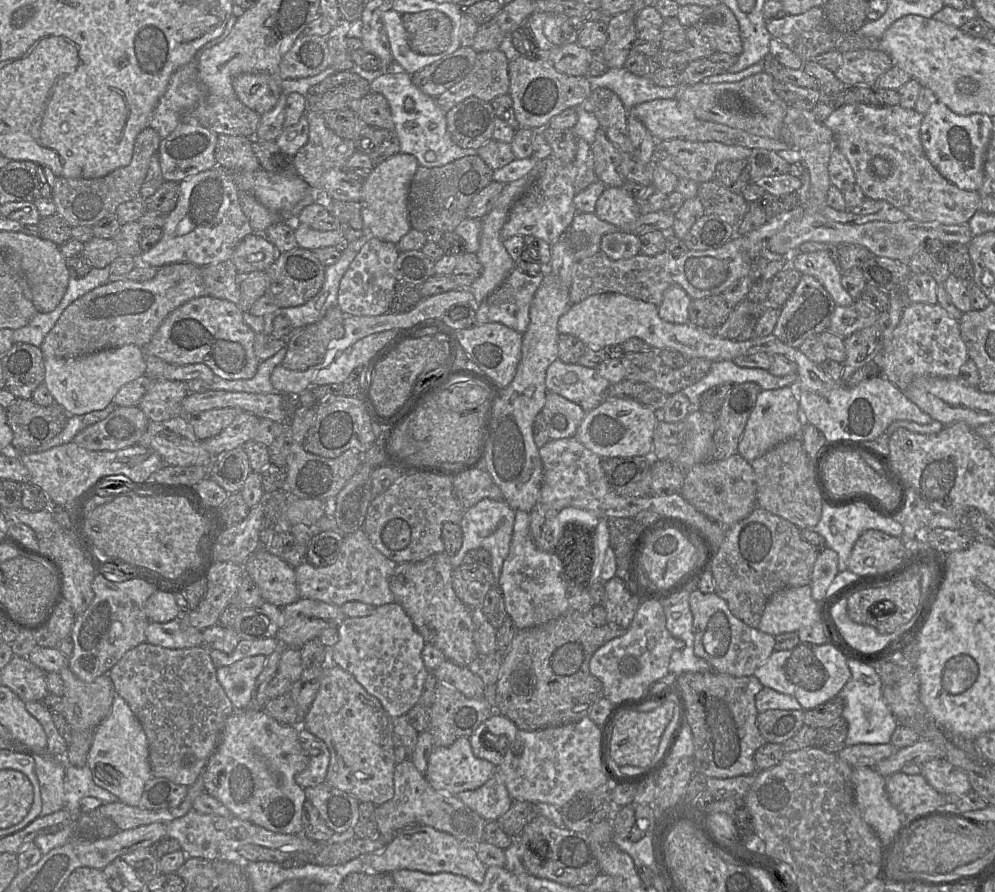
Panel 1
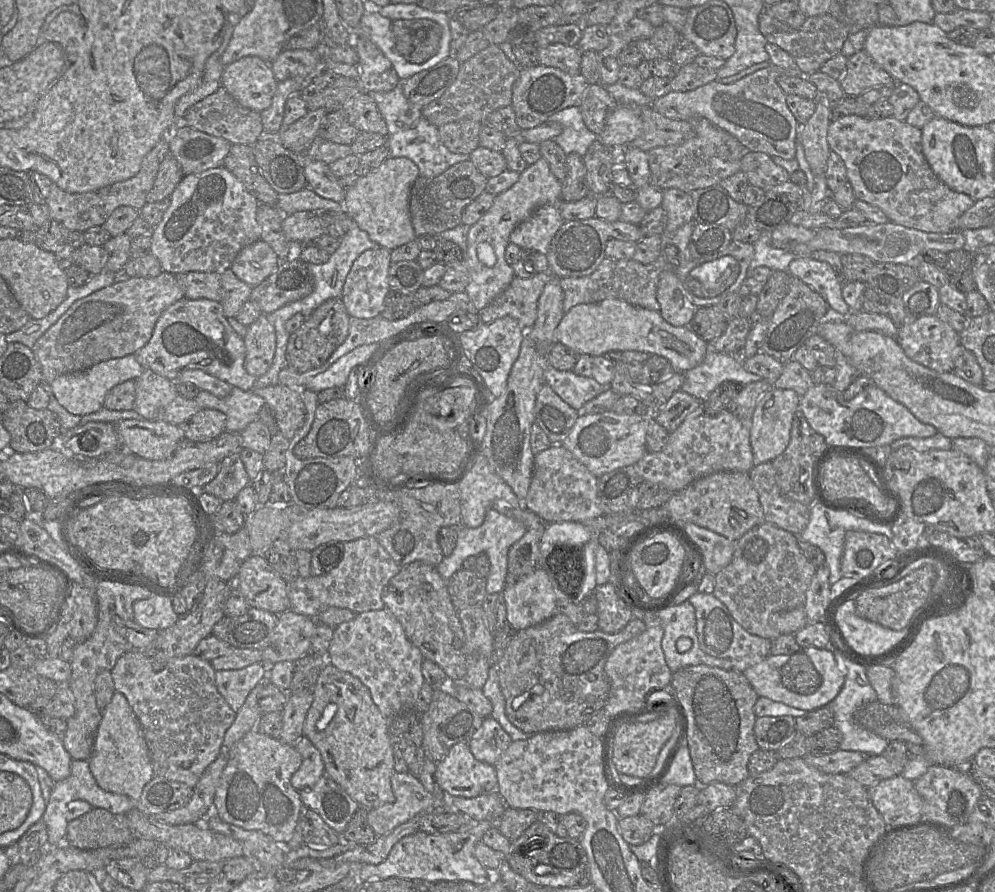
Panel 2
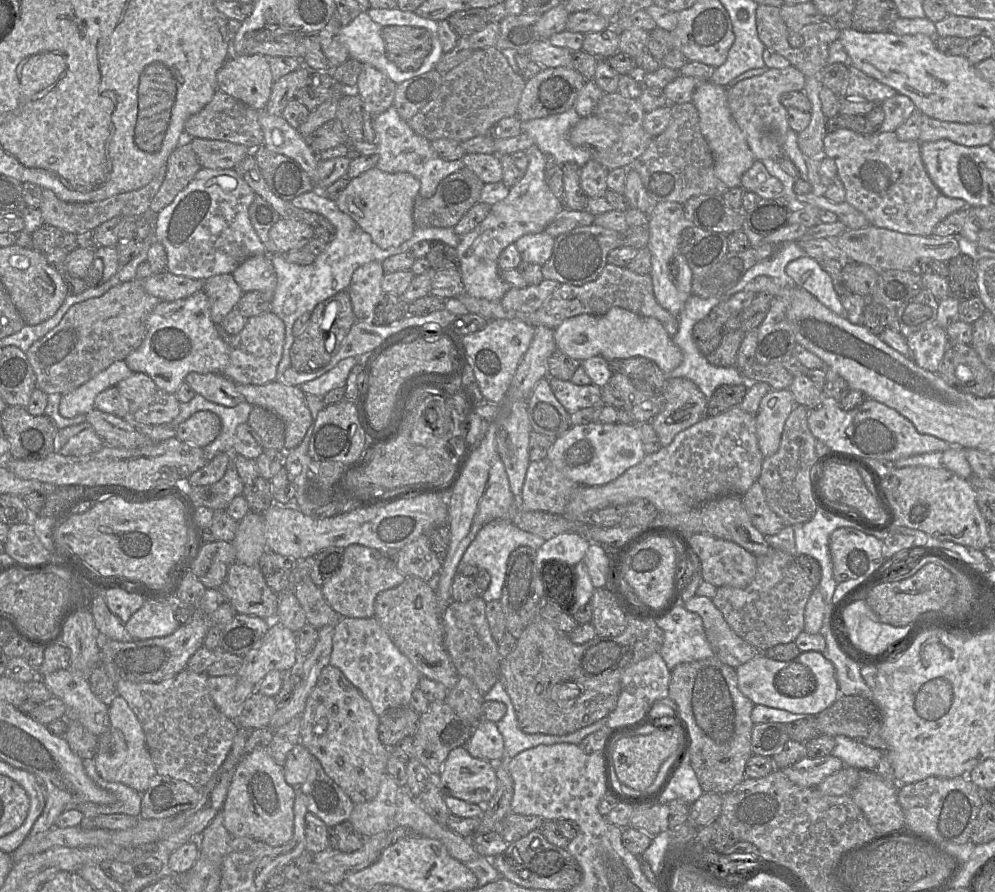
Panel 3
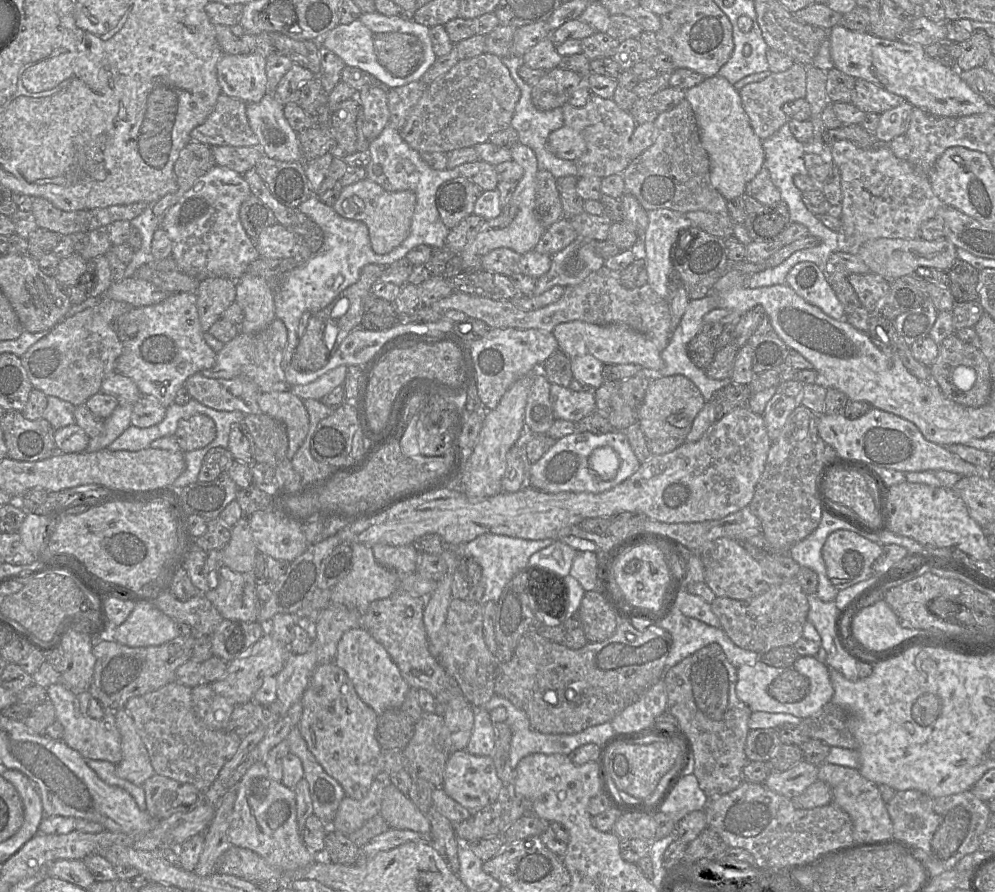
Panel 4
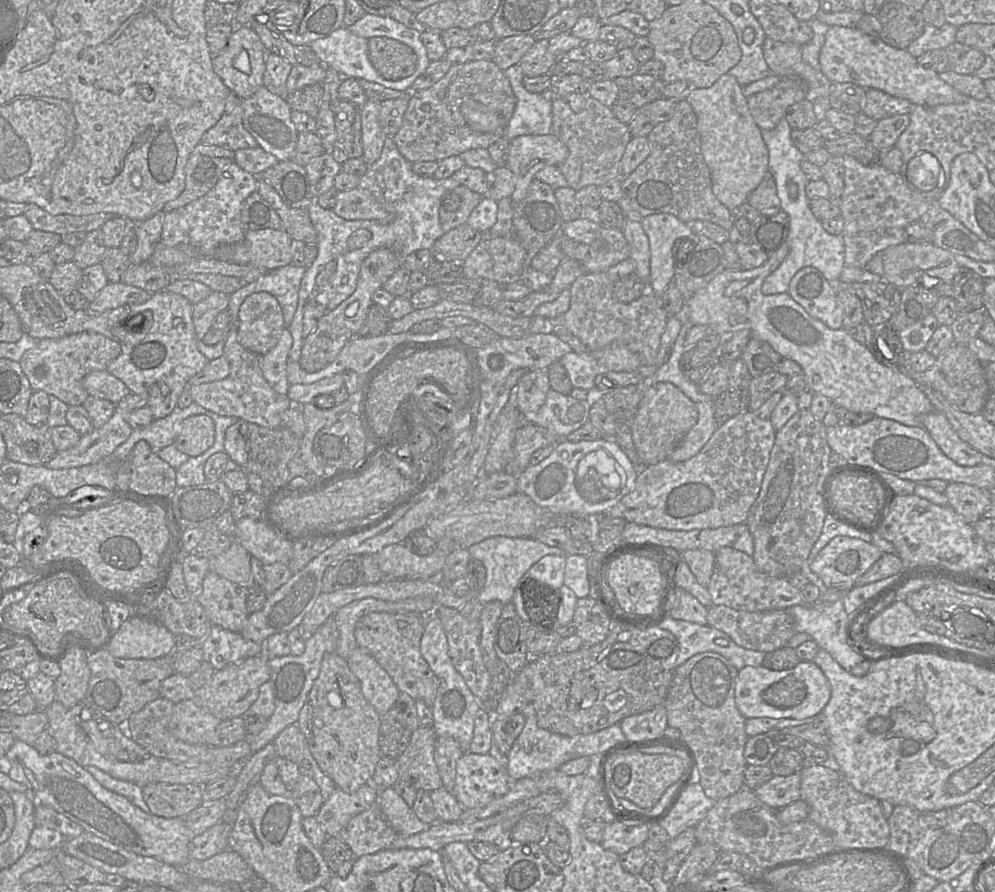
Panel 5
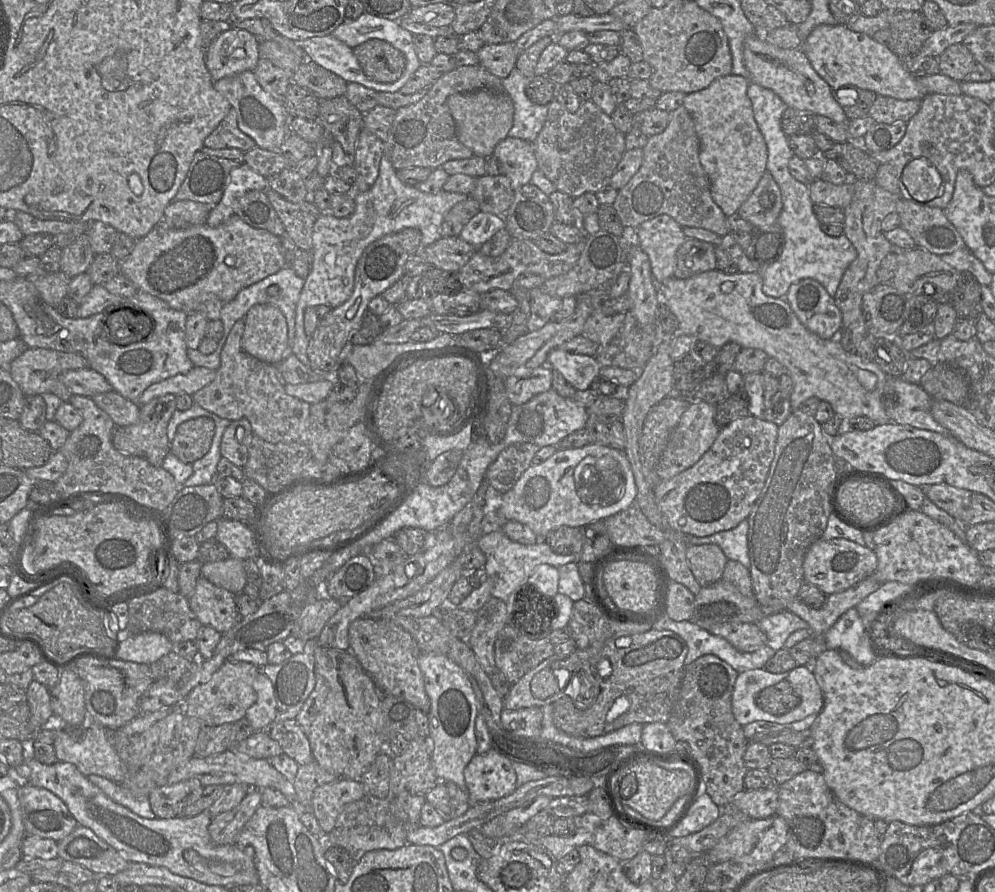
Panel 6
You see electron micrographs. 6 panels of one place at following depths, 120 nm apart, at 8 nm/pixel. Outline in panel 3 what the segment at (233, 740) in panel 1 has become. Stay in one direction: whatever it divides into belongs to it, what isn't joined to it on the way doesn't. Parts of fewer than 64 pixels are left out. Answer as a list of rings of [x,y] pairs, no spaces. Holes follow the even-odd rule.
[[[267,748],[245,754],[235,768],[227,797],[222,807],[224,826],[235,837],[249,837],[271,847],[290,841],[294,831],[296,790],[284,778],[284,767],[269,755]]]

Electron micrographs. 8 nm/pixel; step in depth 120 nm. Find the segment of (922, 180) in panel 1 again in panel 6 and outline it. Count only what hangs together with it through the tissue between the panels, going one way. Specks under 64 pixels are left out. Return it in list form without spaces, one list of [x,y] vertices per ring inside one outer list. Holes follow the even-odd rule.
[[[852,181],[854,195],[851,203],[843,210],[845,220],[843,230],[846,237],[857,251],[856,259],[843,274],[837,292],[834,296],[835,304],[842,313],[842,328],[848,327],[862,315],[862,299],[865,293],[879,284],[877,270],[884,257],[893,249],[893,245],[886,239],[882,231],[882,223],[889,214],[897,213],[896,203],[900,195],[895,195],[878,186],[875,181]]]

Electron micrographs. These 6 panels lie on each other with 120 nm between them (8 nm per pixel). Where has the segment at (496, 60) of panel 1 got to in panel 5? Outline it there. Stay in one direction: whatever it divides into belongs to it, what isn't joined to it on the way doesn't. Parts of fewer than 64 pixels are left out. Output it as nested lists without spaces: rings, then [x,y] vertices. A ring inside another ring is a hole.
[[[474,60],[454,64],[433,86],[411,92],[402,125],[399,131],[391,136],[401,155],[411,163],[441,161],[450,156],[459,156],[471,149],[487,149],[503,138],[501,134],[477,132],[467,124],[460,107],[468,99],[475,100],[489,111],[501,115],[507,125],[517,102],[509,79],[492,60]]]

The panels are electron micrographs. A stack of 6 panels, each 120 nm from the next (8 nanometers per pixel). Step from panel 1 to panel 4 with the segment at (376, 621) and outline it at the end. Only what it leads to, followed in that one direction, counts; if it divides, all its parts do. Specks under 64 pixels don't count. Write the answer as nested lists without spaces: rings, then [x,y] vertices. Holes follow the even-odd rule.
[[[361,626],[350,629],[343,634],[337,646],[334,663],[347,674],[360,699],[372,708],[377,716],[380,716],[388,709],[400,708],[406,694],[411,689],[401,676],[397,665],[393,662],[386,649]]]

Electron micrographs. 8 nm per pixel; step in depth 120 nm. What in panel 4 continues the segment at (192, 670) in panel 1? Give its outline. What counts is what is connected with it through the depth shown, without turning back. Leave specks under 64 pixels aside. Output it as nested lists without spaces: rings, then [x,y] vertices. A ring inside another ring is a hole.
[[[173,681],[153,692],[130,698],[125,709],[132,717],[147,749],[154,772],[178,782],[192,784],[205,792],[215,781],[224,764],[235,755],[242,738],[226,730],[210,730],[205,727],[194,714],[191,692],[192,688]]]

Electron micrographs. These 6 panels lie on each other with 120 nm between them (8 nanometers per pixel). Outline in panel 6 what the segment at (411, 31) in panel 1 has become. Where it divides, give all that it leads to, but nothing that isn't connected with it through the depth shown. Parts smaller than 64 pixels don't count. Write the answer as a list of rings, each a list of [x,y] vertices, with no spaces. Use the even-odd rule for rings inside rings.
[[[369,39],[356,46],[353,53],[365,76],[378,83],[393,83],[403,74],[404,54],[390,43]]]

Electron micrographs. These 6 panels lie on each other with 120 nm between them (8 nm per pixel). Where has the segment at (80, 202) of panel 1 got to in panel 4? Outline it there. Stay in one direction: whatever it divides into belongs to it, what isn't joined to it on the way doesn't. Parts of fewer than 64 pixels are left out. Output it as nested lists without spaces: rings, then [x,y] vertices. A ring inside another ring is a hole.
[[[34,197],[32,213],[38,227],[68,236],[76,232],[89,233],[118,220],[130,222],[149,206],[151,205],[145,202],[135,202],[104,208],[64,211],[55,207],[45,198]]]

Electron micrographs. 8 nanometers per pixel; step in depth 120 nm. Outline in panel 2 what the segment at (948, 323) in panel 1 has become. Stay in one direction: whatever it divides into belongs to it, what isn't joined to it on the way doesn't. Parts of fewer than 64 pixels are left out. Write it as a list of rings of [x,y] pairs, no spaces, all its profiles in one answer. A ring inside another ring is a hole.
[[[937,314],[899,327],[896,340],[912,361],[940,373],[953,372],[959,333]]]

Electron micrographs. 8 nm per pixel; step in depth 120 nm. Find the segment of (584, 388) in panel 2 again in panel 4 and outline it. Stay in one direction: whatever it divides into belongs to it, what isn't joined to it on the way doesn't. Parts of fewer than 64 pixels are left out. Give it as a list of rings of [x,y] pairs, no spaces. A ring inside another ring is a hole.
[[[551,384],[550,398],[556,419],[576,423],[596,410],[593,391],[574,391],[569,387]]]

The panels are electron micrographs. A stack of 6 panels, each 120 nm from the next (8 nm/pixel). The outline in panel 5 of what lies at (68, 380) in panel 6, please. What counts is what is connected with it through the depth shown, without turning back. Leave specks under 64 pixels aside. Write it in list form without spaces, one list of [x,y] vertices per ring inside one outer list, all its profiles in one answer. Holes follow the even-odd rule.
[[[95,370],[87,374],[82,384],[90,396],[109,400],[117,404],[130,392],[123,381],[106,370]]]

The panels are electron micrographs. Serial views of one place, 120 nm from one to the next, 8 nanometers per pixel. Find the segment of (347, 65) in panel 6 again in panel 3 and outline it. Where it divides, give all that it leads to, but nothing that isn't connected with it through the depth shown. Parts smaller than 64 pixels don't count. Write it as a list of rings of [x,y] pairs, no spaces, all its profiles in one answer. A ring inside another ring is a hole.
[[[362,11],[350,24],[342,26],[340,29],[340,41],[346,47],[349,58],[359,61],[361,64],[369,64],[378,71],[386,75],[397,85],[405,80],[425,74],[428,71],[435,69],[436,64],[444,54],[438,37],[432,37],[432,50],[425,59],[422,66],[415,71],[403,72],[399,70],[394,63],[386,57],[385,44],[382,38],[382,28],[375,23],[367,11]]]

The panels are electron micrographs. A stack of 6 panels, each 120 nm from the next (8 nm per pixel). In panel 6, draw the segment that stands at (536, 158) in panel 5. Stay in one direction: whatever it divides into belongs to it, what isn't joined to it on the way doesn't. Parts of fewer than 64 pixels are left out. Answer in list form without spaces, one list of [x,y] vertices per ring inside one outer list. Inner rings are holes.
[[[508,136],[497,144],[492,155],[500,161],[514,191],[528,184],[538,170],[534,145],[530,141]]]

